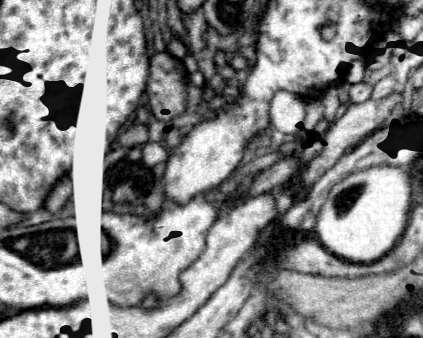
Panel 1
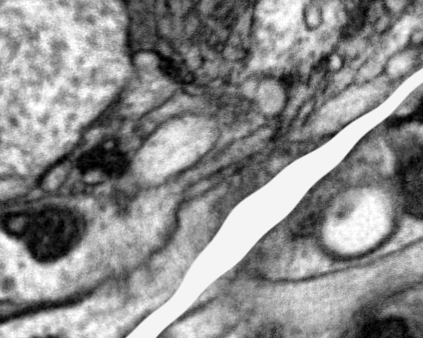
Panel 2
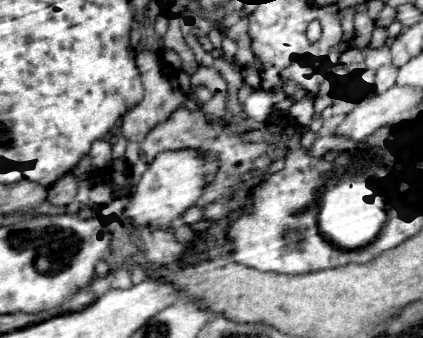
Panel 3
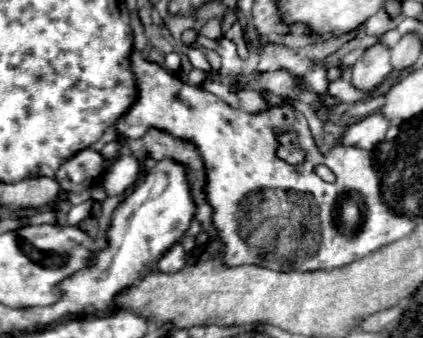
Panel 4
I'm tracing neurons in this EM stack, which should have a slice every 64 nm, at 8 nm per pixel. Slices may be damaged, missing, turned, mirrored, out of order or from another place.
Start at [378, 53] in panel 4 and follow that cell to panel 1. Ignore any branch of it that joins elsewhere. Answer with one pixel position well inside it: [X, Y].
[360, 93]

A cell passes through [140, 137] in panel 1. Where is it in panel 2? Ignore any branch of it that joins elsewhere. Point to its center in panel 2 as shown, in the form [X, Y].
[95, 135]

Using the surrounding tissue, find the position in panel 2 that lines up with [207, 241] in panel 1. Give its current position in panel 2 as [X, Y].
[177, 217]

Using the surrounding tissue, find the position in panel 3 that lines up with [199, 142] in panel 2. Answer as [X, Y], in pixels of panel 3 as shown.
[206, 169]

